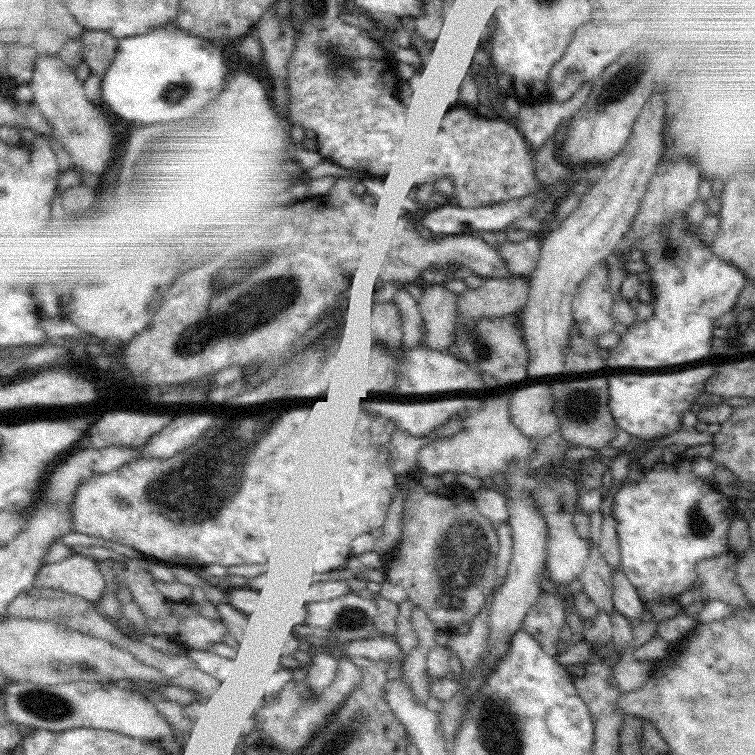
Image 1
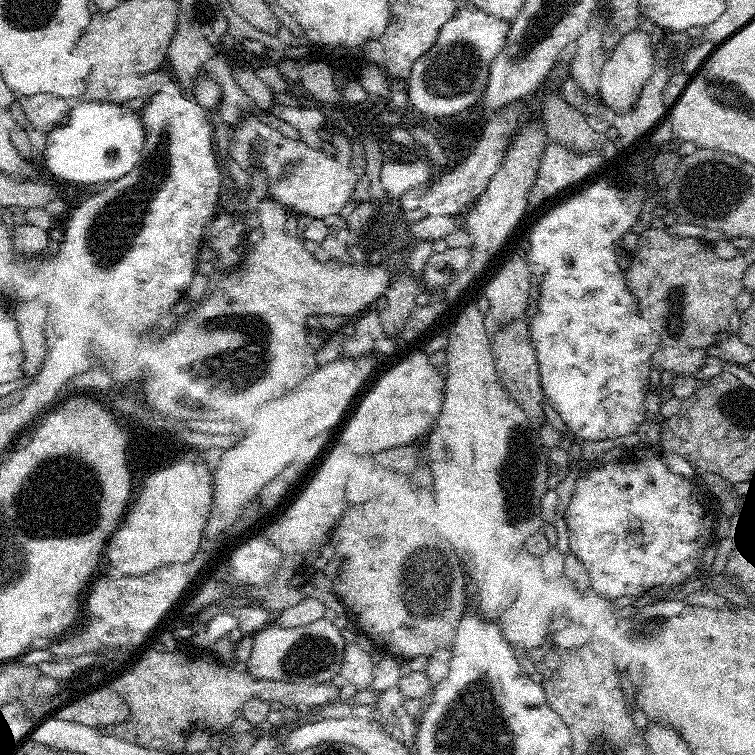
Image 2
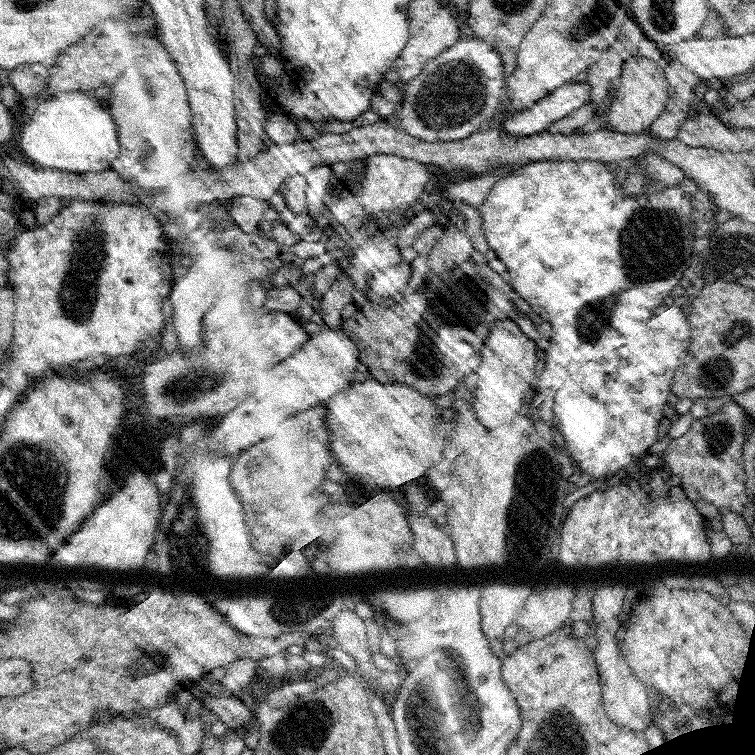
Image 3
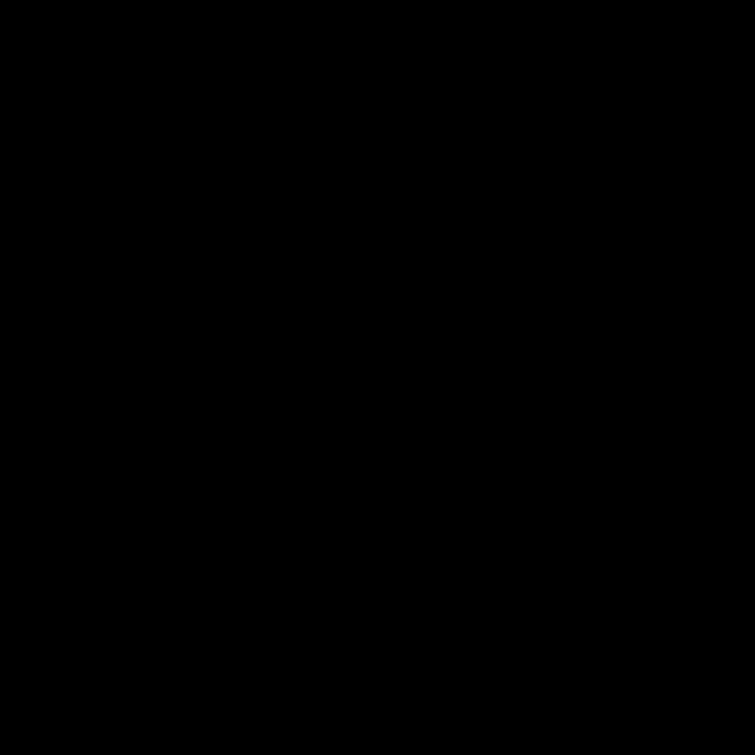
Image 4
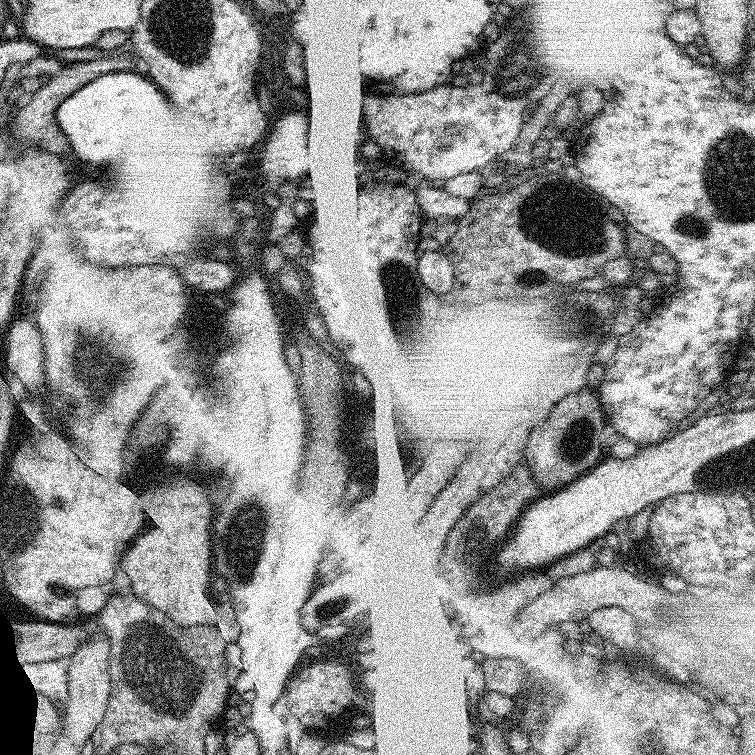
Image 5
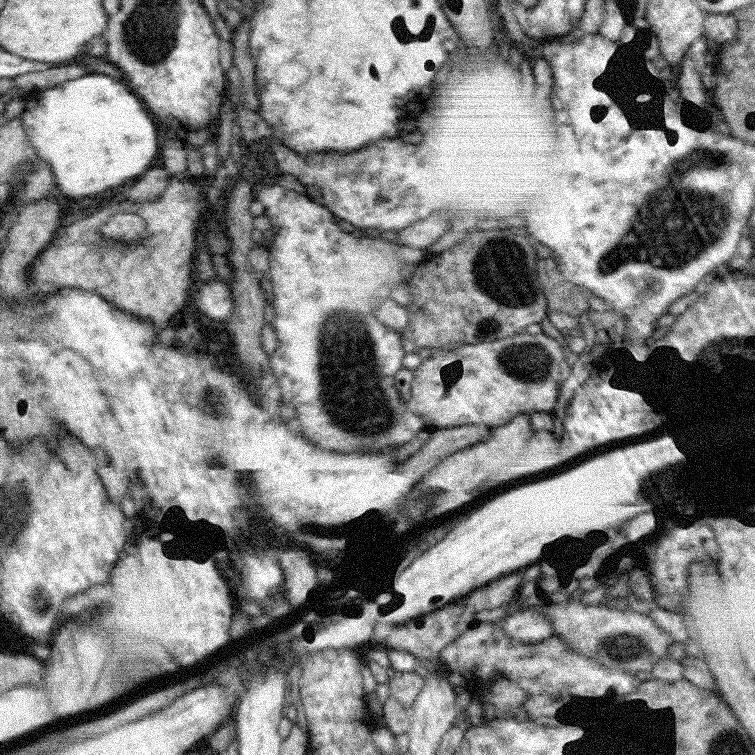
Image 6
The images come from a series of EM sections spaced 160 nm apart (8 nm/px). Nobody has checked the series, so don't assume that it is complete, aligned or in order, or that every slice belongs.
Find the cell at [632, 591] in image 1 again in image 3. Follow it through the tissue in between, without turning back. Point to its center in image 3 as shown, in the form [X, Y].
[627, 702]

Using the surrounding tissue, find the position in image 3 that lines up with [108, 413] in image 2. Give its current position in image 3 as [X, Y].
[75, 411]

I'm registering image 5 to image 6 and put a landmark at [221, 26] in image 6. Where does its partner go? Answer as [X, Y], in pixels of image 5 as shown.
[258, 16]

